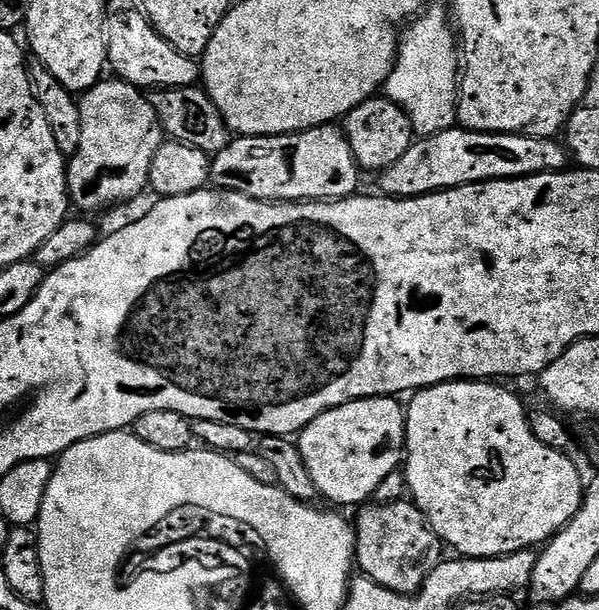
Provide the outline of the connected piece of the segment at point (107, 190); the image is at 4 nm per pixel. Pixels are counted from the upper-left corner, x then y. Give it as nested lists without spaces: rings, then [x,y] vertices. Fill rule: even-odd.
[[[103,78],[79,96],[79,114],[83,126],[83,139],[79,141],[79,150],[67,160],[69,177],[69,199],[85,212],[101,212],[104,208],[113,208],[116,204],[125,204],[133,200],[141,191],[149,188],[151,162],[155,159],[155,150],[166,139],[165,129],[159,122],[152,99],[142,89],[128,84],[120,78]]]

